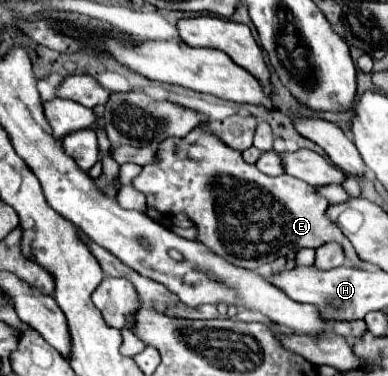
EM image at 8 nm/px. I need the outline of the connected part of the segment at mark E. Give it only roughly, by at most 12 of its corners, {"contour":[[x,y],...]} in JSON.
{"contour":[[207,126],[159,142],[133,188],[257,270],[349,240],[329,202]]}

